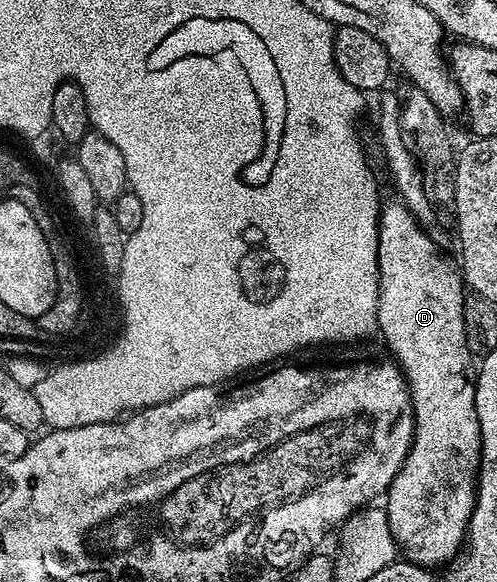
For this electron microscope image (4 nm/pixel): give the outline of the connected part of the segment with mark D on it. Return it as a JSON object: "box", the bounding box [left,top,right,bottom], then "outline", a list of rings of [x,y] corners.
{"box":[376,203,480,566],"outline":[[[385,203],[380,210],[380,237],[378,238],[378,266],[380,267],[380,286],[378,289],[378,314],[376,322],[379,335],[384,335],[388,348],[392,351],[391,359],[395,361],[401,372],[404,373],[404,380],[408,383],[408,399],[412,401],[412,422],[410,429],[412,445],[408,452],[403,453],[402,463],[398,474],[390,482],[386,493],[388,500],[388,512],[386,511],[387,532],[392,535],[392,543],[401,553],[404,552],[409,561],[417,566],[436,566],[432,564],[447,565],[453,559],[456,551],[461,551],[466,540],[468,523],[472,517],[472,507],[476,504],[476,490],[478,487],[478,473],[480,470],[480,423],[478,422],[478,410],[476,409],[476,385],[473,377],[468,376],[468,363],[470,357],[466,346],[466,322],[464,321],[464,298],[466,285],[464,277],[457,265],[452,264],[436,249],[436,244],[423,232],[421,225],[415,216],[404,207],[403,203]]]}

